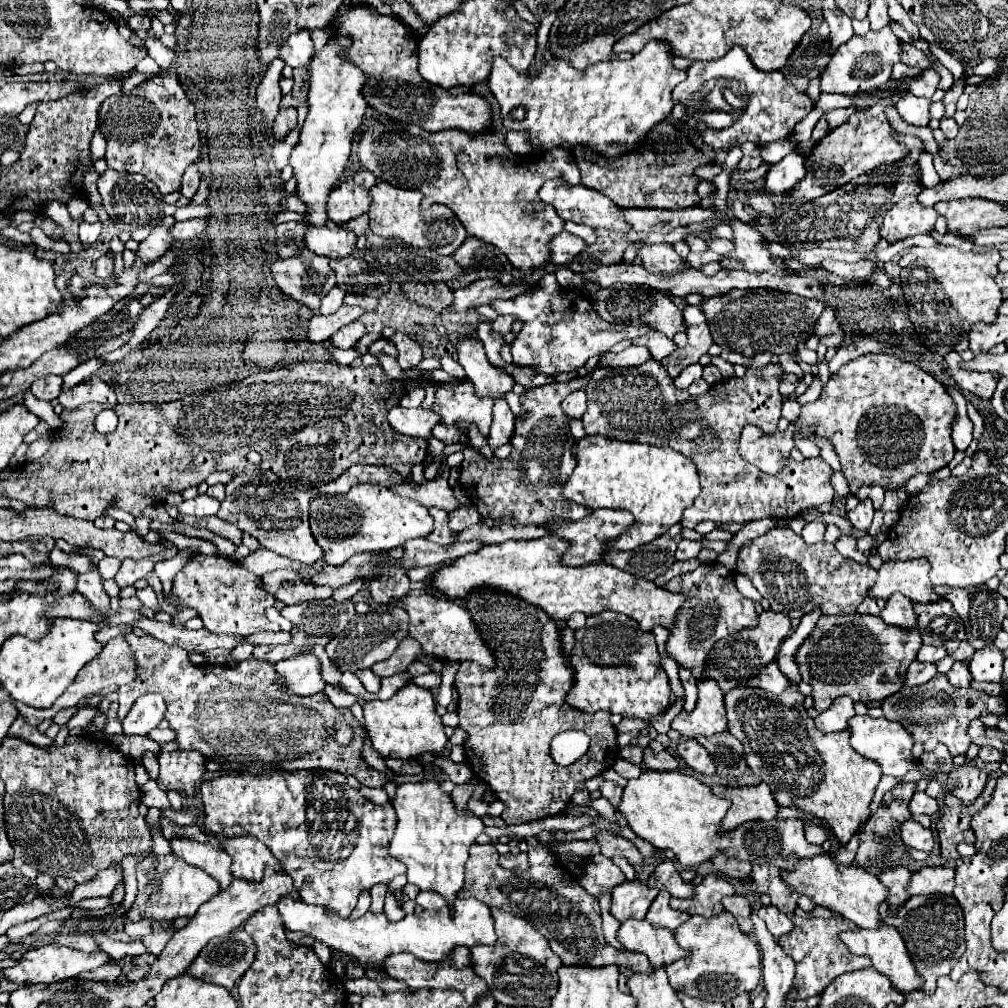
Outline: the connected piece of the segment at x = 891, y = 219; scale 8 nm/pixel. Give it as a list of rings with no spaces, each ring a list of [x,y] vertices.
[[[905,196],[883,216],[881,238],[887,242],[899,242],[913,234],[927,234],[937,220],[937,212],[931,206],[919,204],[917,196]]]

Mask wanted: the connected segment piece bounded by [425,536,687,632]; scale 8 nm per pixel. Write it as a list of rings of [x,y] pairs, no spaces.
[[[545,536],[537,540],[507,540],[503,544],[483,546],[479,552],[465,554],[453,566],[437,570],[425,584],[435,590],[443,590],[449,600],[465,598],[473,588],[489,586],[503,592],[511,592],[529,604],[543,608],[553,620],[567,620],[573,612],[583,612],[585,616],[599,614],[603,610],[621,612],[639,622],[641,632],[651,632],[653,626],[663,626],[671,630],[677,624],[677,612],[687,600],[685,594],[673,594],[665,588],[655,586],[655,582],[641,580],[629,572],[613,568],[611,564],[585,564],[585,566],[565,566],[561,564],[561,552],[569,548],[559,536]]]

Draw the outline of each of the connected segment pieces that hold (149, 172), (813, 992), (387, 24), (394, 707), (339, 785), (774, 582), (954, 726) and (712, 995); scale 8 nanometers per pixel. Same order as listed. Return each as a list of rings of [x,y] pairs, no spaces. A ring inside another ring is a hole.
[[[159,72],[129,94],[119,92],[105,98],[99,110],[99,130],[107,140],[105,160],[109,168],[143,174],[161,190],[161,194],[179,190],[185,168],[201,156],[195,106],[173,72]],[[179,144],[193,144],[193,152]]]
[[[833,912],[831,918],[793,918],[793,930],[779,938],[779,946],[797,962],[797,974],[793,980],[793,986],[799,990],[797,998],[811,998],[821,994],[837,976],[853,970],[861,970],[871,966],[871,960],[867,956],[851,954],[845,944],[841,944],[839,934],[841,930],[853,930],[855,924],[851,920],[845,920],[843,916],[837,916]]]
[[[355,6],[335,16],[335,28],[339,34],[351,34],[353,44],[347,58],[365,72],[365,100],[381,114],[387,114],[393,120],[417,124],[429,132],[457,128],[469,134],[481,134],[491,126],[491,106],[483,96],[463,86],[445,90],[429,84],[419,74],[417,38],[399,18],[379,14],[371,6]]]
[[[409,682],[389,700],[371,700],[363,704],[365,730],[377,752],[383,758],[413,758],[421,754],[441,754],[447,746],[443,722],[435,712],[435,698],[431,690]]]
[[[313,768],[313,770],[269,770],[269,772],[261,772],[261,774],[251,774],[251,772],[231,772],[227,776],[221,776],[221,778],[213,778],[213,780],[205,780],[201,782],[201,800],[203,808],[205,808],[205,830],[207,832],[215,832],[215,834],[223,834],[223,836],[255,836],[257,840],[261,840],[265,846],[269,846],[269,850],[273,852],[273,856],[279,860],[281,868],[293,878],[295,882],[295,888],[299,890],[301,894],[301,900],[307,902],[307,904],[319,904],[319,906],[327,906],[329,912],[335,912],[343,918],[351,916],[355,904],[357,904],[357,896],[361,890],[365,888],[371,888],[379,882],[391,882],[397,874],[403,874],[405,872],[405,864],[397,862],[393,856],[389,856],[387,848],[389,848],[389,842],[393,838],[393,832],[395,832],[395,812],[393,812],[393,806],[387,802],[387,804],[373,804],[371,800],[367,800],[365,796],[361,796],[359,790],[351,788],[347,784],[347,776],[341,774],[341,772],[335,772],[335,770],[321,770],[321,768]]]
[[[773,526],[763,536],[741,546],[737,558],[737,572],[747,576],[753,586],[769,600],[771,610],[799,620],[803,614],[821,608],[823,614],[855,614],[855,608],[875,584],[877,570],[869,564],[859,564],[837,552],[833,544],[807,544],[799,534],[787,526]]]
[[[937,674],[933,680],[921,686],[903,686],[897,694],[889,696],[881,704],[885,718],[893,722],[901,722],[913,736],[915,742],[927,742],[929,738],[939,740],[951,752],[951,756],[965,754],[971,746],[967,736],[967,728],[971,720],[979,718],[983,710],[1003,716],[1007,712],[1007,702],[1001,696],[987,696],[985,692],[977,692],[975,688],[953,688],[945,674]]]
[[[721,912],[715,918],[691,916],[681,928],[677,928],[675,938],[681,948],[689,950],[687,958],[665,966],[669,982],[677,992],[709,1002],[729,1002],[731,998],[757,988],[761,980],[759,946],[739,930],[729,912]]]

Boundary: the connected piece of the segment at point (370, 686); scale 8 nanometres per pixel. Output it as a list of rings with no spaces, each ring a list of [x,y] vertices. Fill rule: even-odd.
[[[359,670],[359,672],[357,672],[357,678],[365,684],[365,688],[367,688],[369,692],[377,692],[379,686],[381,686],[381,678],[377,678],[371,670]]]

